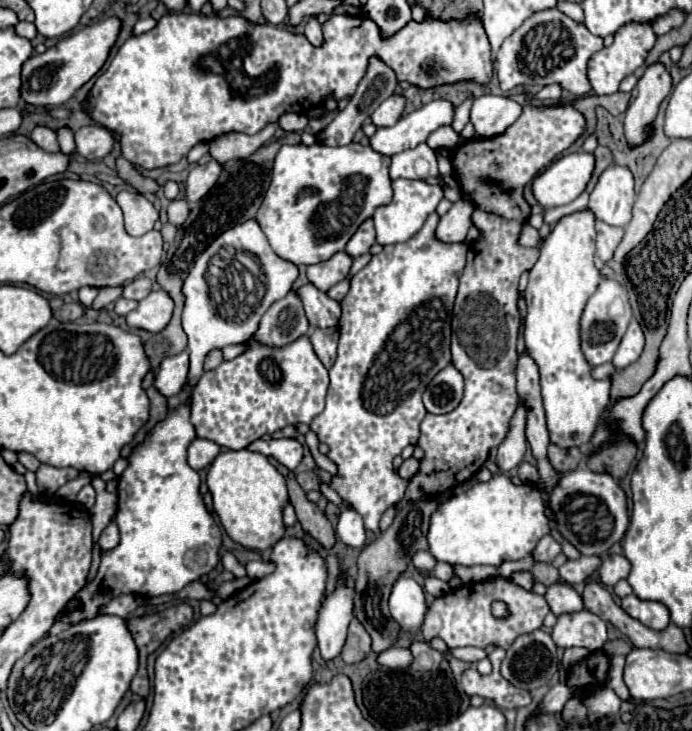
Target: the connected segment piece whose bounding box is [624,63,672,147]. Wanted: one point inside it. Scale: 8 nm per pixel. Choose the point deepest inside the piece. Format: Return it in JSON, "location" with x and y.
{"location":[656,82]}

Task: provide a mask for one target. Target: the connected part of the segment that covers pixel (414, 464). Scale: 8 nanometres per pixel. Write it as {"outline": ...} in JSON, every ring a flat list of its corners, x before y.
{"outline":[[414,457,406,459,406,461,402,463,402,467,400,467,400,477,402,477,402,479,410,479,412,475,418,473,418,467,420,467,420,461,418,461,418,459,414,459]]}

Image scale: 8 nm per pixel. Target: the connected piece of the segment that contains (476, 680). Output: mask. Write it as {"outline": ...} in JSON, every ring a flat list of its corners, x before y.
{"outline":[[494,647,488,653,488,659,492,661,492,673,480,675,476,669,466,669,462,673,462,689,472,697,480,695,484,699,494,701,500,709,518,709,530,703,530,693,524,689,516,689,510,681,506,681,500,675,500,663,506,655,506,649]]}

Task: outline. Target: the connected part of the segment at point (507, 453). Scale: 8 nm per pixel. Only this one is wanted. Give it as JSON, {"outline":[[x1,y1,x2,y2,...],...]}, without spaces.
{"outline":[[522,405,518,407,518,413,514,415,510,433,506,435,506,441,502,441,502,445,498,447,498,455,496,455,496,465,500,471,512,471,520,465,524,451,526,451,526,417,522,417]]}

